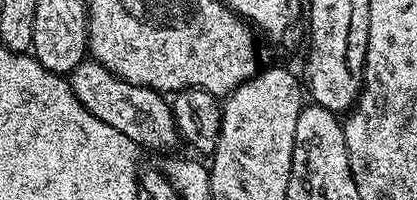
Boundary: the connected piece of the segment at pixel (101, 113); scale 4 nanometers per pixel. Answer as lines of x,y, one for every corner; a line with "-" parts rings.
93,58
78,64
69,75
70,88
77,100
90,114
108,126
115,127
138,147
152,150
170,150
180,142
173,107
153,88
136,86
112,74
107,67

